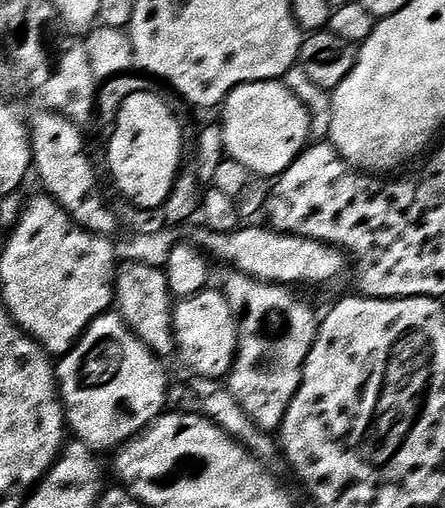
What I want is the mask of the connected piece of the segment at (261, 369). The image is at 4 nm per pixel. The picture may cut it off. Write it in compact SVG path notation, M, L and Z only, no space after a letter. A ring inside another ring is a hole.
M233 271L231 275L232 277L222 285L222 291L230 302L232 312L238 317L240 337L236 347L236 361L232 363L232 371L228 373L226 383L230 394L238 398L238 406L246 410L252 421L265 432L275 433L283 429L290 402L304 380L304 363L308 361L312 347L316 345L321 321L318 316L316 320L315 310L296 293L299 291L283 284L267 284L264 280L243 276L238 271Z

